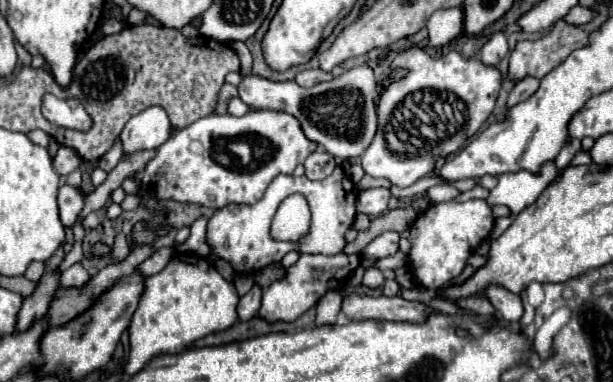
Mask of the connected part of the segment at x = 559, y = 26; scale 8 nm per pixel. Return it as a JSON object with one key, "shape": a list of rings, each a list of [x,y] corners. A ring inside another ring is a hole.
{"shape":[[[558,21],[544,37],[540,39],[534,39],[534,41],[520,41],[514,51],[510,53],[510,65],[508,65],[508,79],[512,83],[518,83],[522,81],[524,77],[536,77],[536,79],[542,79],[544,75],[548,75],[556,65],[564,63],[566,57],[576,51],[576,49],[582,49],[584,45],[588,45],[588,37],[590,33],[582,31],[578,25],[570,25],[566,21]]]}

